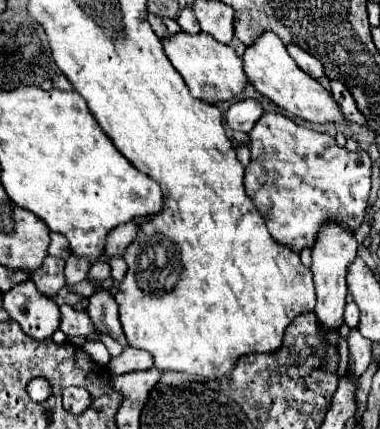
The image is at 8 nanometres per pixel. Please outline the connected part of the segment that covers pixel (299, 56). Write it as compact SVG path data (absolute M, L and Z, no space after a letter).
M290 43L286 47L289 55L304 73L308 73L308 75L314 77L314 79L322 79L322 77L324 77L324 67L322 67L312 55L308 55L304 49L300 49L300 47L294 43Z

